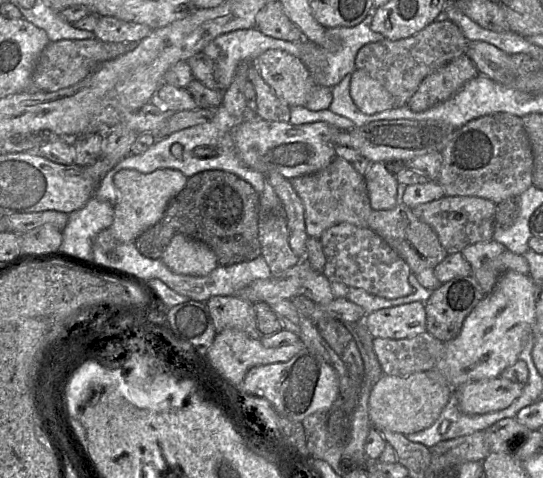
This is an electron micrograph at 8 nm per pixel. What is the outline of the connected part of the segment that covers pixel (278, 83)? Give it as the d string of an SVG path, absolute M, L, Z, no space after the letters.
M267 50L255 59L261 77L289 107L305 106L315 87L311 73L296 56L283 50Z

